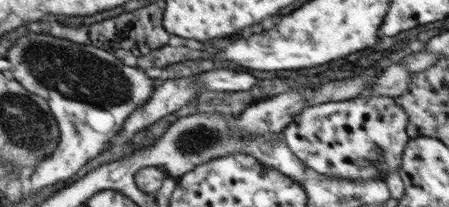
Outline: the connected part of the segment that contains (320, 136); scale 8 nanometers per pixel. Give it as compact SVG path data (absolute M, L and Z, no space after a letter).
M362 95L346 101L320 102L320 105L304 108L294 116L282 132L287 146L304 165L320 175L352 180L385 180L391 171L399 171L403 153L411 140L407 132L407 113L393 97Z

